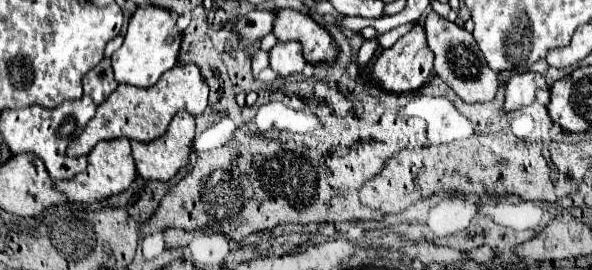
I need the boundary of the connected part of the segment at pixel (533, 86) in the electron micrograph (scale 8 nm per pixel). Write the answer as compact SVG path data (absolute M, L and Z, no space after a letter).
M524 72L524 74L514 74L510 76L506 84L506 100L504 108L506 110L516 110L520 106L532 104L534 94L538 88L548 88L546 78L538 72Z

